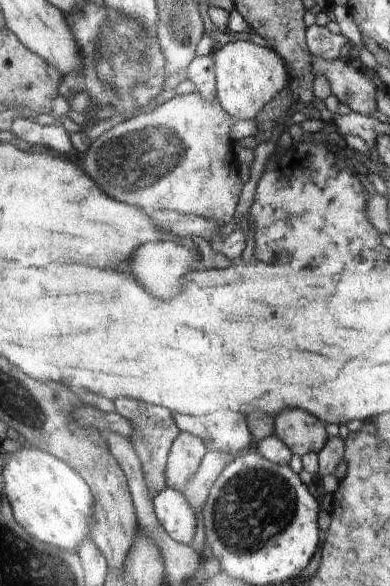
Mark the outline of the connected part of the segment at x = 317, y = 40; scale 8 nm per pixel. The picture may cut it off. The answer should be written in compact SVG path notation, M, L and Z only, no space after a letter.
M314 24L307 28L307 45L313 55L326 60L337 59L349 40L343 34L333 34L327 26Z

